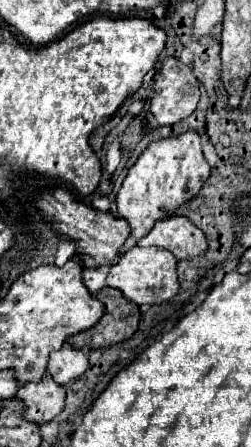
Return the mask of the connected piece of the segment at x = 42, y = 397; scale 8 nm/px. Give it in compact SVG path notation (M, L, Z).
M46 371L40 383L24 383L16 395L20 401L26 403L24 417L28 421L44 423L54 419L64 409L66 387L52 381L50 373Z

